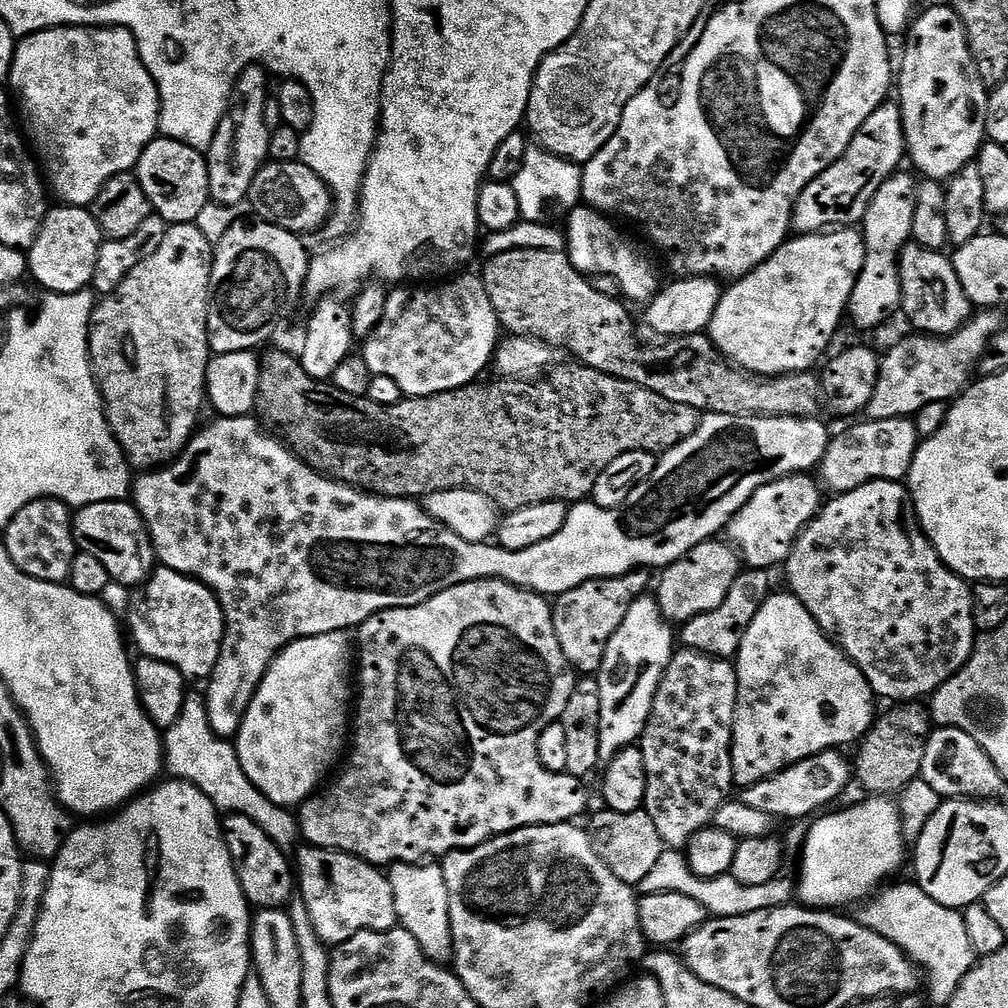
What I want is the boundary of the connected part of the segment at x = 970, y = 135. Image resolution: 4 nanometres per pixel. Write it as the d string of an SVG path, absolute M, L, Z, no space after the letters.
M947 3L922 12L910 25L904 61L898 64L904 147L921 177L947 182L980 155L988 131L990 92L976 73L962 18Z

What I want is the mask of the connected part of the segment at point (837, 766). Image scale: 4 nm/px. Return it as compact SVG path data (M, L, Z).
M840 750L814 754L802 762L791 764L762 782L754 782L750 787L743 789L738 798L753 810L763 810L774 818L780 819L781 816L784 820L796 820L799 816L811 817L832 806L827 804L834 803L847 790L848 783L853 783L854 764L849 757L847 760L844 754Z

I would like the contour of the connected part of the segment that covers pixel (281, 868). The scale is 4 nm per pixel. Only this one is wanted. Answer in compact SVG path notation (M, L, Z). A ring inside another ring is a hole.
M228 814L223 817L224 841L234 862L236 883L241 897L244 896L256 908L280 908L294 896L294 868L286 857L285 849L280 848L250 818Z

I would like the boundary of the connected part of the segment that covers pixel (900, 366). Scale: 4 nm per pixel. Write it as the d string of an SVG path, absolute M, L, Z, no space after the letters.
M980 310L950 336L912 334L909 340L883 353L878 386L874 386L874 398L870 398L866 409L867 419L912 418L917 415L915 412L931 404L955 401L973 383L988 345L998 333L1005 331L1004 314L1000 310Z

